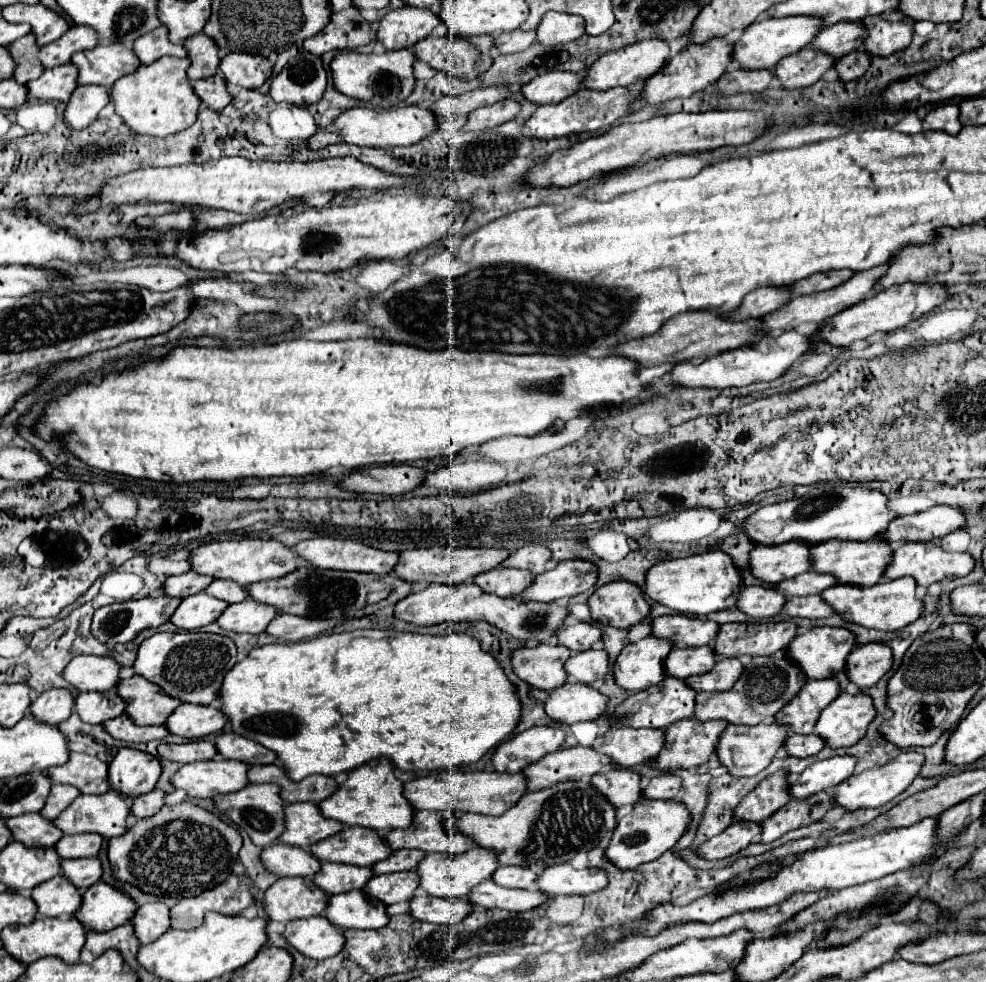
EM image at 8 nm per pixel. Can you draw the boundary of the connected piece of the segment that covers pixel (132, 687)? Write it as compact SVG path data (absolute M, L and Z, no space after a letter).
M139 675L119 679L117 695L127 703L125 715L135 725L163 725L169 713L179 705L177 699L169 699L157 685L141 679Z

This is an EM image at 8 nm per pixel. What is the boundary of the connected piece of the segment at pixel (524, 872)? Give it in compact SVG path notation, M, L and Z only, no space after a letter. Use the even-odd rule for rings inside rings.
M497 867L493 881L501 887L533 891L537 887L537 873L529 871L529 867Z

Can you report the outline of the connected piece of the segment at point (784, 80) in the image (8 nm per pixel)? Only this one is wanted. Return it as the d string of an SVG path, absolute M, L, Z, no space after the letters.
M805 47L777 63L773 75L781 81L783 89L803 89L821 79L821 75L831 69L833 57L821 55L821 51Z

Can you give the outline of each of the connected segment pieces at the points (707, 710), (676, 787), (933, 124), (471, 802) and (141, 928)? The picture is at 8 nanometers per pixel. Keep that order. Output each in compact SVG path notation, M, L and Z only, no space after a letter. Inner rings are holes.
M767 655L751 659L733 689L725 693L697 693L695 719L697 721L727 721L733 725L759 725L771 723L773 715L785 707L805 685L805 673L783 655Z
M661 773L653 777L641 793L641 799L677 799L681 791L681 779L671 773Z
M943 103L935 109L931 109L927 113L927 117L923 119L923 129L931 131L931 129L939 129L939 131L947 131L957 135L961 131L961 121L959 121L959 105L955 103Z
M439 771L425 777L417 777L403 785L403 797L413 809L445 811L445 813L481 813L501 815L527 791L521 773L495 773L495 771Z
M147 903L135 911L131 923L141 945L153 943L153 939L159 939L169 929L169 907L163 903Z

